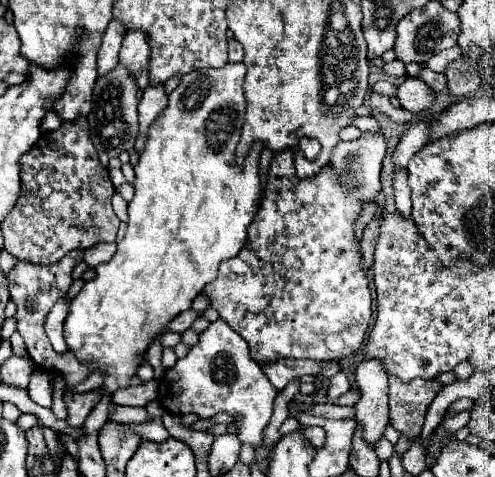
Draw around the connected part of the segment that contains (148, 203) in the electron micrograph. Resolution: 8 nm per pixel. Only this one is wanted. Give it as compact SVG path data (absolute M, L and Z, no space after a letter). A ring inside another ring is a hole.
M227 63L221 69L201 69L201 71L193 71L189 75L185 75L179 83L179 87L169 95L169 105L167 109L153 121L153 125L149 127L149 139L147 145L139 157L139 163L135 165L135 197L129 203L129 221L127 221L127 233L123 237L123 241L117 247L117 253L113 255L113 259L105 265L99 265L95 269L95 279L87 281L83 285L83 289L77 293L77 297L71 301L67 319L65 319L65 343L67 349L83 363L87 365L91 371L101 371L105 375L103 387L99 389L103 395L113 395L117 389L125 389L129 387L131 379L137 375L137 369L141 365L141 357L147 353L149 345L161 337L163 333L167 333L169 323L183 311L191 309L193 299L205 289L205 285L209 281L213 281L217 277L217 267L223 259L235 257L239 253L239 249L243 247L245 239L247 239L247 227L251 225L255 213L257 213L257 199L261 197L259 191L259 153L261 147L255 145L251 149L251 153L245 159L245 167L239 167L235 163L235 147L239 143L239 135L241 135L241 127L243 127L243 115L245 115L245 97L243 97L243 63ZM179 115L183 115L183 133L179 133Z

